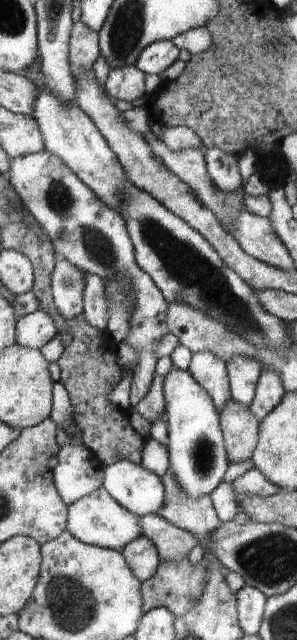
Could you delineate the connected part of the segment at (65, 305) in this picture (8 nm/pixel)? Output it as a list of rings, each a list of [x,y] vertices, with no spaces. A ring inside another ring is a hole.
[[[63,259],[54,268],[51,290],[55,306],[68,319],[74,319],[84,312],[86,276],[84,271]]]

